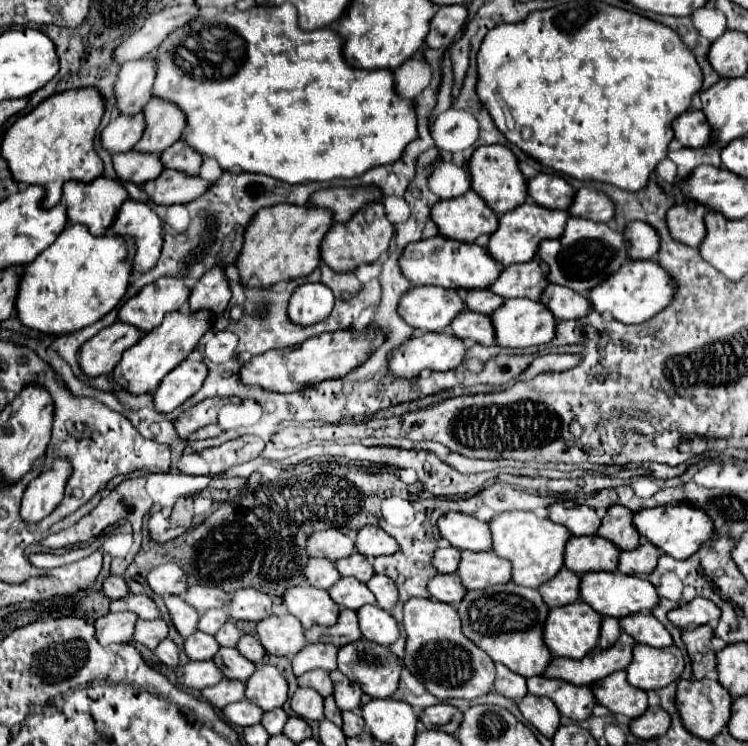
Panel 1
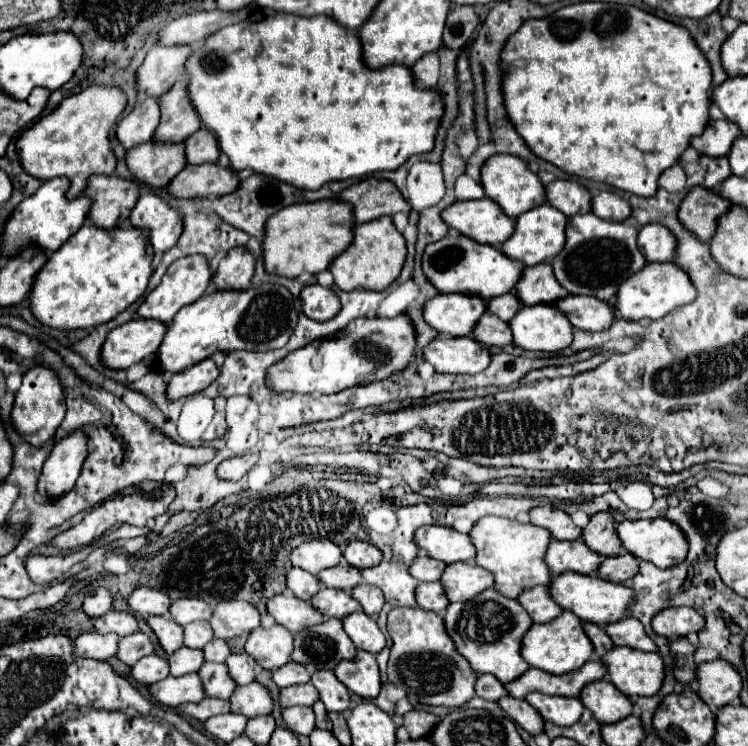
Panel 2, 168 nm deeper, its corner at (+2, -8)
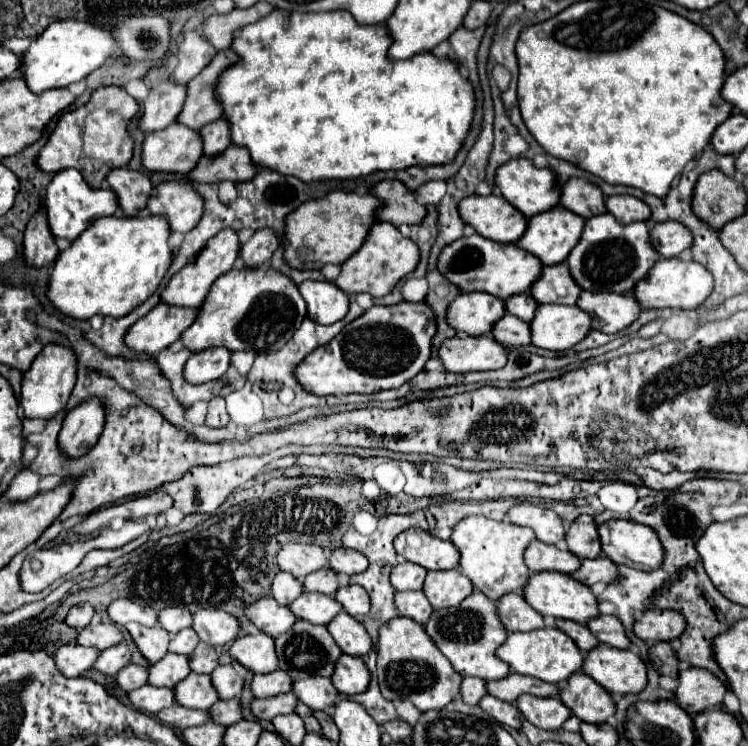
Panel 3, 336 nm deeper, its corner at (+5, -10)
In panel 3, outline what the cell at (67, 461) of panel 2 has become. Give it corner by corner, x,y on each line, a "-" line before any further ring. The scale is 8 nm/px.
89,397
81,401
77,407
73,407
65,421
63,429
59,433
59,445
61,451
69,457
81,457
97,443
99,433
103,431
105,423
105,411
99,397

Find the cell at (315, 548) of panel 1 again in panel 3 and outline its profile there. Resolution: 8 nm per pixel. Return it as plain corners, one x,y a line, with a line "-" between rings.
287,543
277,553
277,565
281,571
287,571
295,579
303,581
309,573
327,567
327,555
319,545

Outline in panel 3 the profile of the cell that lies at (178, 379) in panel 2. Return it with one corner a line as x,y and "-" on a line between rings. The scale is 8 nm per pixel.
209,347
205,351
193,353
185,365
185,379
193,385
219,379
229,369
229,361
231,353
225,347

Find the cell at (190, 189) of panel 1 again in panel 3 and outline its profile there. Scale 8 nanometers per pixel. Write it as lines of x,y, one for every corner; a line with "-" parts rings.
229,145
219,155
203,155
197,167
187,175
191,181
199,183
219,183
219,181
249,181
257,173
251,161
249,149
239,145

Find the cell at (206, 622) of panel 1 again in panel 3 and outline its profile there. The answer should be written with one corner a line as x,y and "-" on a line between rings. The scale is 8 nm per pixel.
183,629
179,631
171,641
169,641
169,651
177,653
177,655
191,655
193,649
197,647
199,639
197,635
193,635
193,629

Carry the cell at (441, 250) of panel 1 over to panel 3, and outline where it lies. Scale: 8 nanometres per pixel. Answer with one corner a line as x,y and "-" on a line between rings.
471,235
457,239
443,249
439,257
439,271
461,291
485,291
491,295
499,295
501,299
509,299
511,295
519,295
531,289
533,281
541,277
543,263
541,259
535,259
533,253
523,251
515,243
507,245
485,239
481,235

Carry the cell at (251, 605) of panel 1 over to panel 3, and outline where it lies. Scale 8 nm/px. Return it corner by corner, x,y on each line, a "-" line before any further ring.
199,609
193,615
191,627
201,641
213,647
233,641
239,633
239,621
233,615
217,609

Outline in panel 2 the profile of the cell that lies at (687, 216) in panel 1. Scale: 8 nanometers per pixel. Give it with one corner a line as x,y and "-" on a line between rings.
694,187
680,205
678,221
700,241
710,241
716,231
716,219
728,209
728,201
714,191

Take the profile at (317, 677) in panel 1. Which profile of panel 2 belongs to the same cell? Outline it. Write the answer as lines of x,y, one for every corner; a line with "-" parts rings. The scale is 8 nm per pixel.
310,683
292,685
292,687
286,687
286,689
280,691
282,707
292,707
292,705
308,705
308,707
312,707
318,699
320,699
320,695
316,693
316,687
312,687

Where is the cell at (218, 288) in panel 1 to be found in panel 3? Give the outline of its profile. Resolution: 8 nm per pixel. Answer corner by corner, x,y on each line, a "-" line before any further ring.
261,229
247,243
241,245
239,257
243,259
245,267
267,267
277,247
279,247
277,233
273,229

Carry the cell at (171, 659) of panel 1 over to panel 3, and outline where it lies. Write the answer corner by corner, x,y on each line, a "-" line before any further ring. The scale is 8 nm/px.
125,665
117,675
115,675
117,685
129,693
137,687
143,687
147,683
147,667
139,667
139,665

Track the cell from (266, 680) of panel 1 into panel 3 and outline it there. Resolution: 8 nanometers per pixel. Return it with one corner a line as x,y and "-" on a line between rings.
233,699
233,701
217,701
217,703
211,705
209,715
211,715
213,723
229,727
229,725
233,725
233,723
237,723
241,719
239,701
237,699

